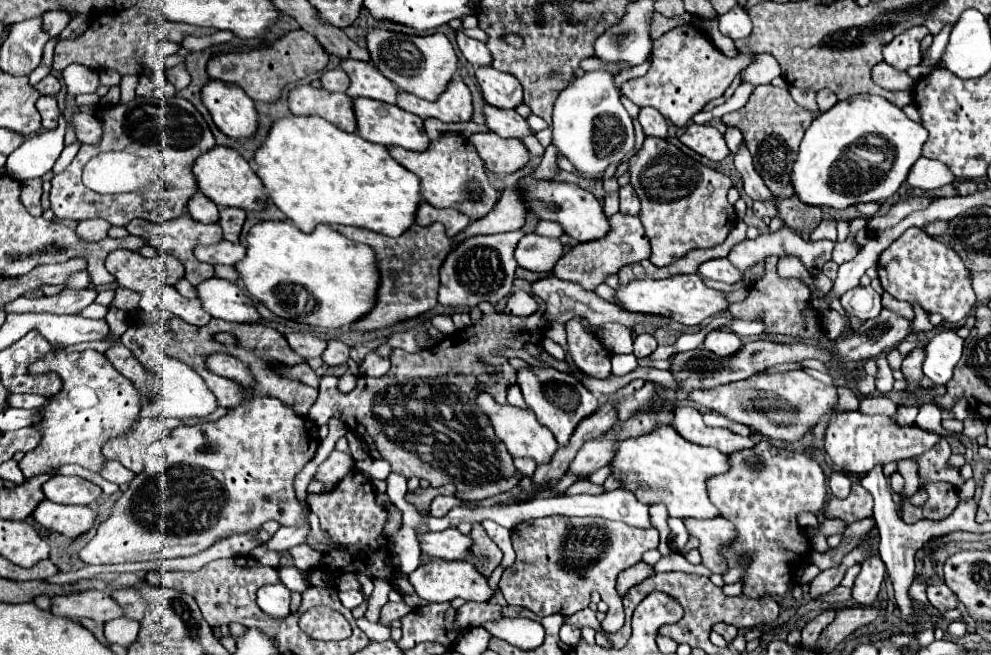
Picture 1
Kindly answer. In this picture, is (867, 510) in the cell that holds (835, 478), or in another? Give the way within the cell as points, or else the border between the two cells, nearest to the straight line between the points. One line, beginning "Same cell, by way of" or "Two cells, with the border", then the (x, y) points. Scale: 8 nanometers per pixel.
Two cells, with the border (829, 495), (836, 496), (837, 498), (846, 498), (850, 494), (852, 482)

